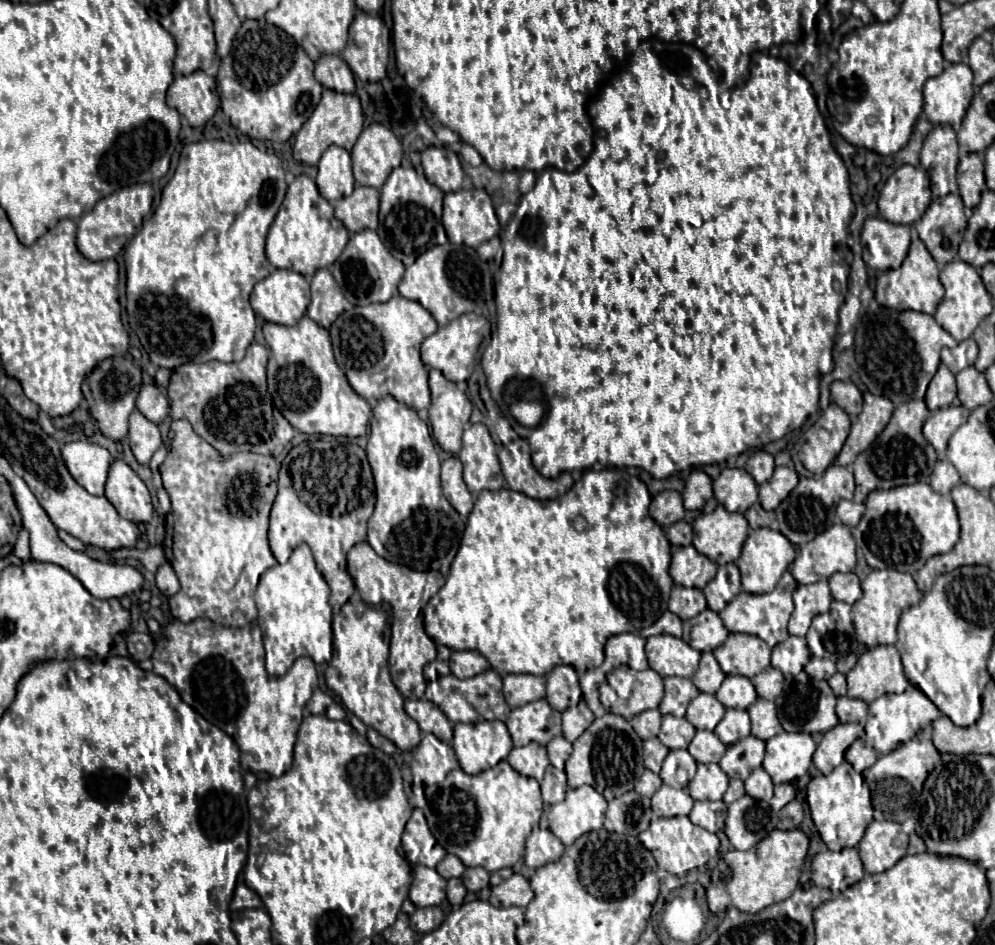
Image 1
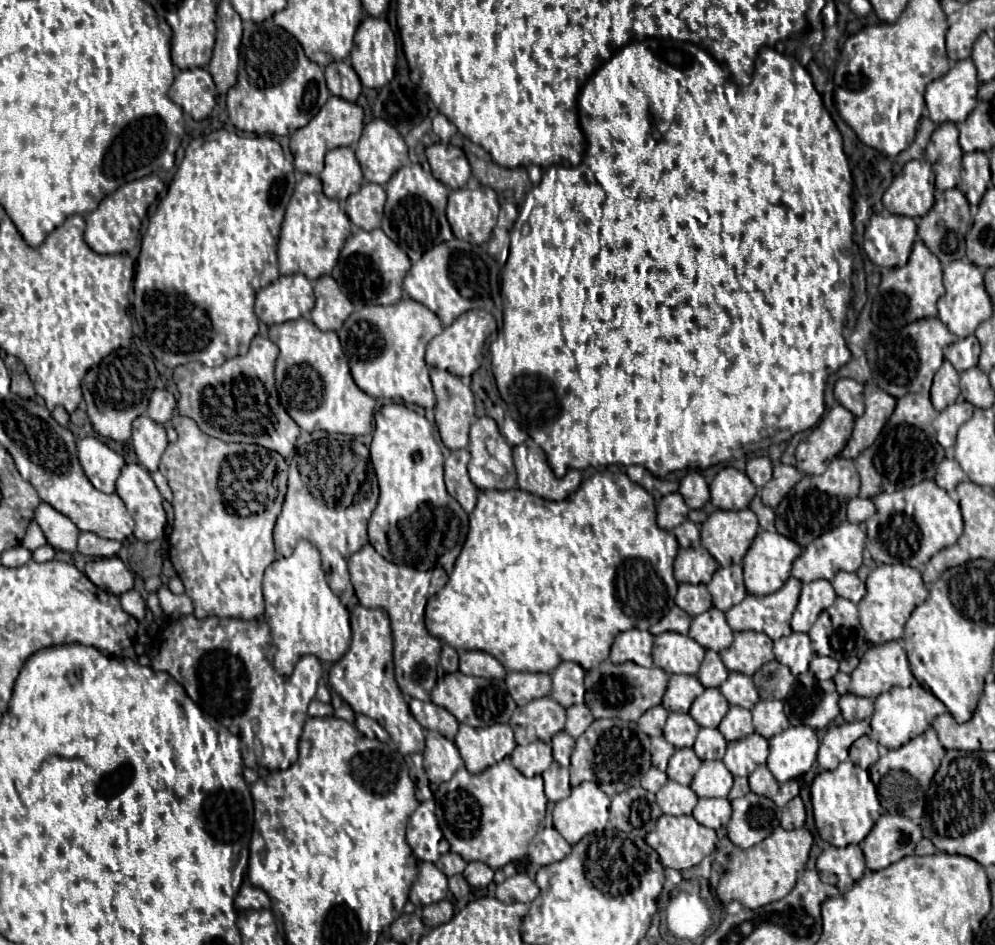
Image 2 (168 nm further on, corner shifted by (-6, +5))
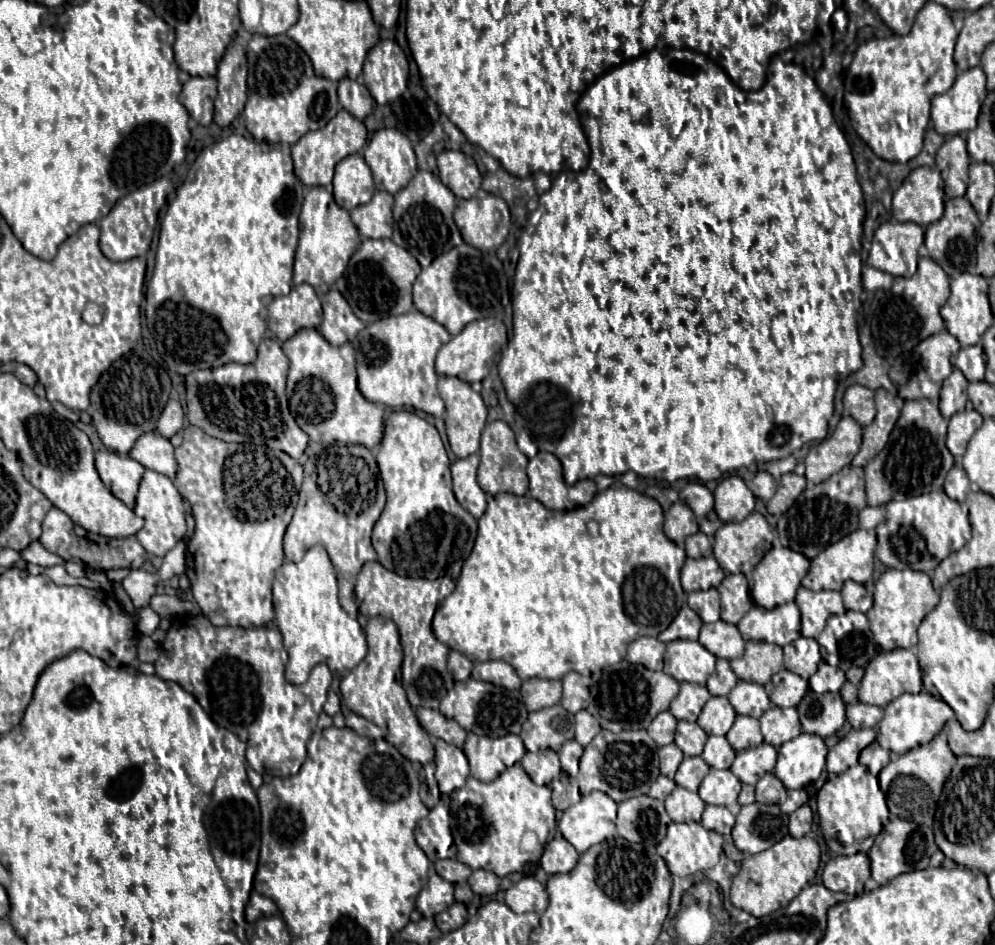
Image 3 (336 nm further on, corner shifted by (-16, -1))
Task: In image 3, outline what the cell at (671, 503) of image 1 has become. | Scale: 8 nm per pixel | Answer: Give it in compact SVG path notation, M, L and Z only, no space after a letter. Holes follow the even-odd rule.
M674 503L668 511L666 511L666 521L664 521L664 533L670 541L674 541L676 545L684 547L684 539L692 533L698 531L698 523L696 517L692 513L692 509L688 509L688 505L684 503Z

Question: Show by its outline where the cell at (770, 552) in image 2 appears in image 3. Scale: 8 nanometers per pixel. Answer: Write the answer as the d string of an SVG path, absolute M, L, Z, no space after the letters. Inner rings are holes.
M774 545L752 573L750 593L754 603L774 609L776 605L794 601L798 585L808 573L808 565L810 561L802 553Z

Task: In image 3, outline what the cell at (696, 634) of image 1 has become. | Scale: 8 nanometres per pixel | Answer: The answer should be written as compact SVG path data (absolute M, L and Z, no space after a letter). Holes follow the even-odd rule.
M716 621L716 623L706 623L700 629L700 639L698 639L712 655L722 657L722 659L736 659L744 655L744 639L736 625Z

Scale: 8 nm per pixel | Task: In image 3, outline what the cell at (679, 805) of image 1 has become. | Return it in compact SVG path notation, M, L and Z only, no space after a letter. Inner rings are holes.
M676 787L666 797L666 811L672 821L682 821L682 823L700 821L704 807L706 803L698 797L698 793L688 791L684 787Z

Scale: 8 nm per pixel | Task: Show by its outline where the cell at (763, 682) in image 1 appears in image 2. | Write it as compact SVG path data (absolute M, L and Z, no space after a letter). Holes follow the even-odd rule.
M770 661L754 675L754 685L762 699L786 699L792 683L794 675L778 661Z

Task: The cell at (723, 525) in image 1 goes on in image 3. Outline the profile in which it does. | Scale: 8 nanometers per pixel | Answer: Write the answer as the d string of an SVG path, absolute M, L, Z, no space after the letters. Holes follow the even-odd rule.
M750 513L744 521L740 523L724 523L714 537L714 557L720 563L720 567L726 573L744 573L748 575L758 563L760 559L772 549L772 541L774 541L774 533L770 529L770 525L766 523L764 515L760 513Z

